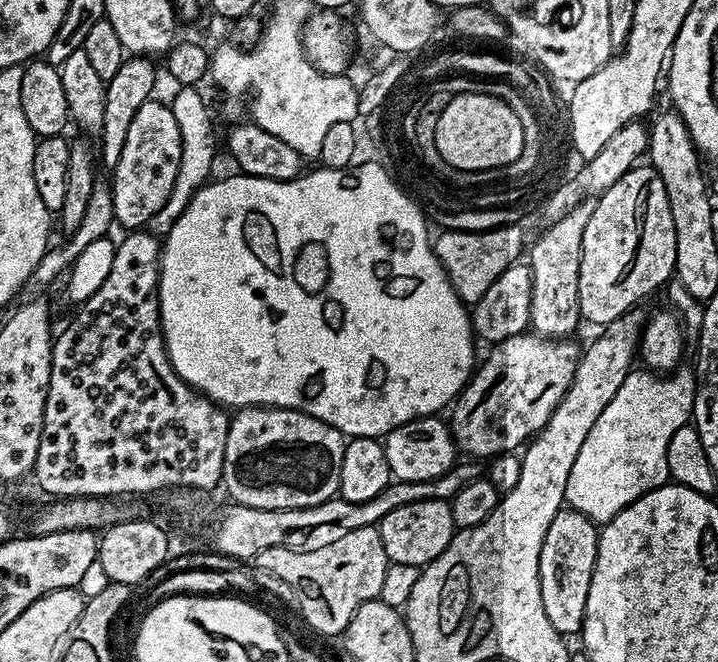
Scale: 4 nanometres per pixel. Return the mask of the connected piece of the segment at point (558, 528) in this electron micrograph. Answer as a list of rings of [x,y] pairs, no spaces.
[[[565,507],[556,515],[554,522],[550,522],[550,530],[546,530],[546,538],[542,542],[540,555],[540,585],[542,586],[542,607],[546,609],[546,618],[550,618],[550,626],[558,630],[561,636],[571,638],[584,627],[586,614],[586,594],[590,594],[590,578],[594,574],[594,562],[598,554],[598,538],[600,533],[597,525],[592,523],[581,512]]]

